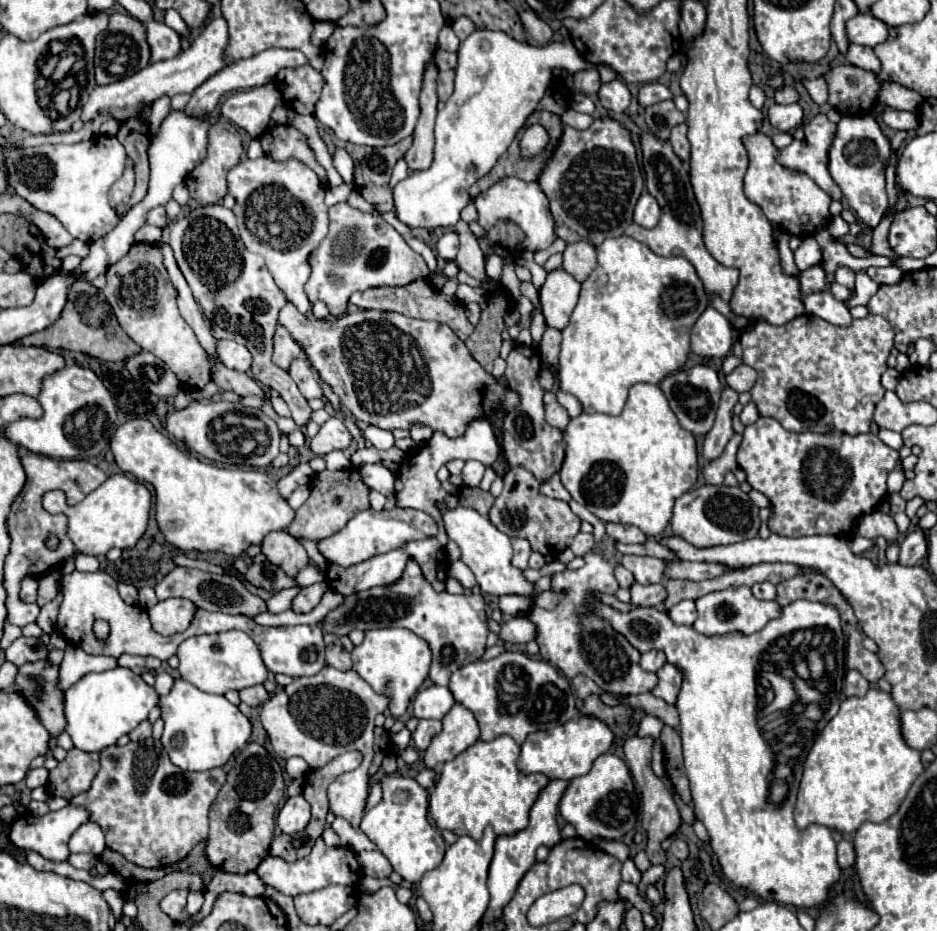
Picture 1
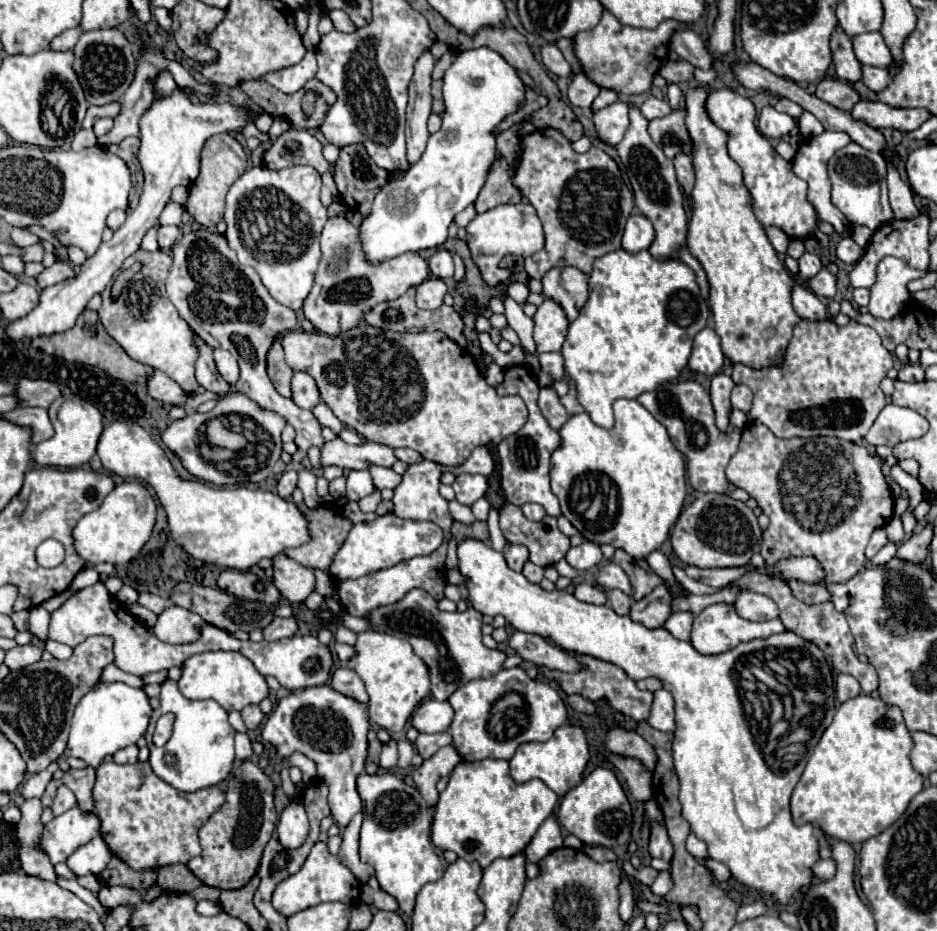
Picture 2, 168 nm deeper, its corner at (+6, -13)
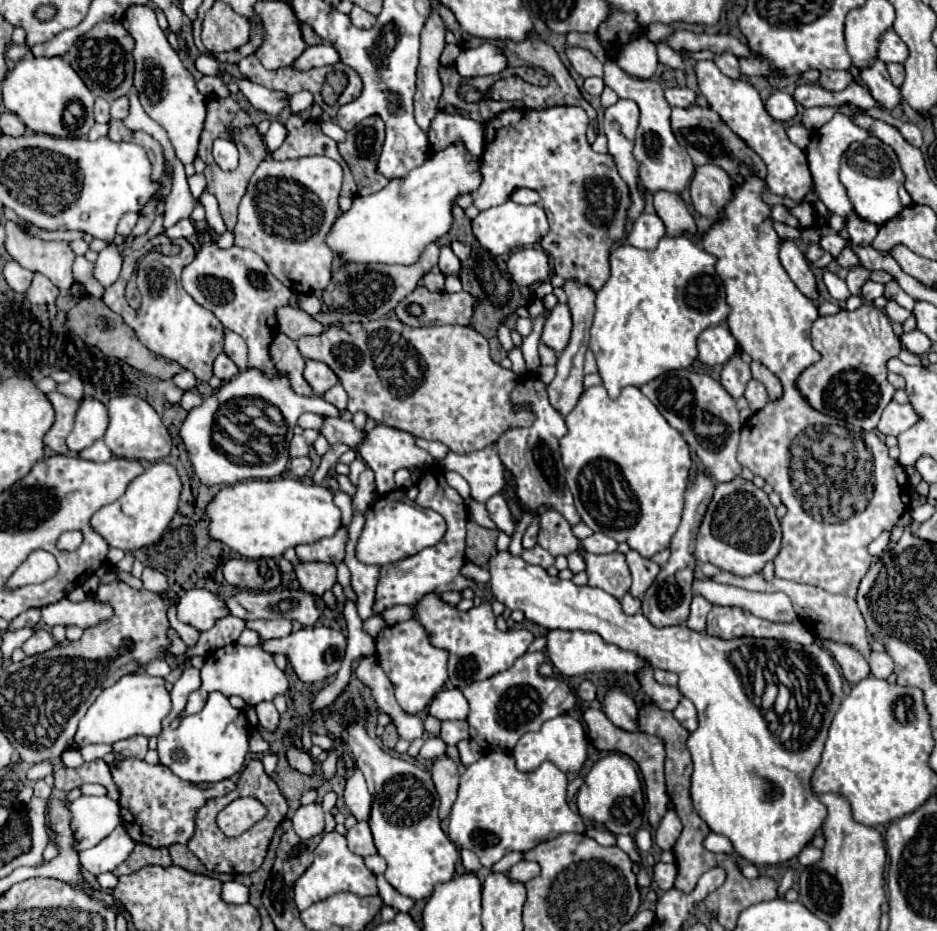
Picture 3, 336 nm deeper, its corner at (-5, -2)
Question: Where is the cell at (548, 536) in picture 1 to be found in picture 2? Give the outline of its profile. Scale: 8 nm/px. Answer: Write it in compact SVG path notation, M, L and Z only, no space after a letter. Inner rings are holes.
M506 502L500 508L500 530L504 534L504 538L510 544L524 544L530 550L530 562L538 564L538 566L550 566L556 564L560 558L566 556L568 548L570 548L570 538L564 536L558 526L556 526L556 518L552 516L544 516L540 522L532 522L522 514L522 508L516 504Z

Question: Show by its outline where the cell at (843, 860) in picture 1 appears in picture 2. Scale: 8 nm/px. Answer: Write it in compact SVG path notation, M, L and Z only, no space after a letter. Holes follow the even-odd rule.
M832 858L830 860L818 860L812 870L814 870L816 880L830 880L836 874L836 862Z

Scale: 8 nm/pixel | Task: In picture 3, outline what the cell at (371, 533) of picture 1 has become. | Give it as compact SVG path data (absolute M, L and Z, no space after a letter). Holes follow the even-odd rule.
M395 489L387 495L377 497L365 517L367 523L357 543L357 559L369 565L387 565L401 561L425 547L437 545L445 535L445 519L431 509L417 507L411 499L407 499L403 489Z

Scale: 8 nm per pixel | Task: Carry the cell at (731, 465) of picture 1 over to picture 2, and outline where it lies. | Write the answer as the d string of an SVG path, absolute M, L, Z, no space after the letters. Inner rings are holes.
M694 380L686 382L666 382L656 390L640 394L636 398L660 424L668 428L668 434L674 446L686 456L688 482L698 492L716 492L724 494L728 490L728 480L724 468L728 460L736 454L742 431L735 429L731 433L722 433L714 426L714 410L710 394Z

